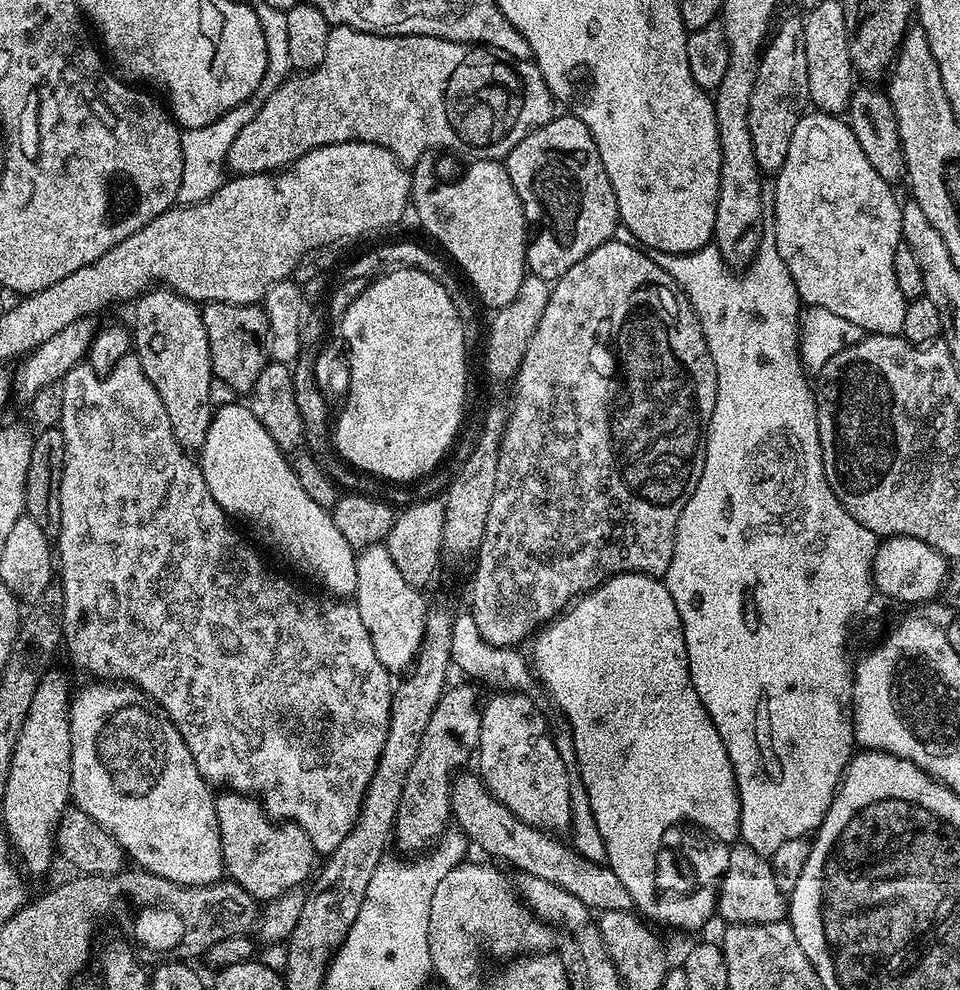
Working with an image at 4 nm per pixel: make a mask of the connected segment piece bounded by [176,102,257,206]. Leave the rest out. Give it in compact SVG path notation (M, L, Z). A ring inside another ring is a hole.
M245 102L232 108L225 116L217 118L213 124L187 129L181 135L182 182L178 186L176 195L176 199L181 205L200 204L204 200L209 200L220 189L220 185L226 179L228 152L234 146L234 140L238 138L238 134L242 134L242 128L250 122L250 118L254 118L256 110L255 103Z

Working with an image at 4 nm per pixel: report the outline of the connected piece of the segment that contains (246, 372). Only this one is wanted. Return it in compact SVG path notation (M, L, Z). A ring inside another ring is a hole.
M259 303L209 304L202 308L202 322L210 342L213 377L222 379L237 394L251 393L258 376L270 362L268 316Z

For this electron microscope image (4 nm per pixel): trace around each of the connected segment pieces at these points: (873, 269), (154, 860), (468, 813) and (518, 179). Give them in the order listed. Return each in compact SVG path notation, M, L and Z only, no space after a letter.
M819 110L809 111L801 116L798 126L794 126L794 134L790 134L790 150L786 150L786 158L782 162L779 172L775 173L776 197L770 200L770 216L776 219L776 229L774 235L776 238L776 249L786 262L786 270L794 278L794 286L798 290L801 301L808 308L821 308L830 310L830 314L838 314L838 318L846 318L846 322L854 322L854 326L860 328L861 333L871 334L873 336L898 336L904 331L906 322L906 310L908 301L904 299L902 290L898 290L898 278L894 274L894 250L902 242L902 214L900 213L902 204L894 193L893 185L887 184L870 166L866 159L866 154L862 154L862 146L858 146L858 138L849 130L847 123L840 116L830 116L827 112Z
M88 682L84 689L77 691L72 697L72 800L75 807L81 808L104 832L109 832L123 846L125 853L137 860L139 867L145 872L153 872L156 876L166 878L175 884L214 884L225 875L224 855L222 854L222 838L218 830L218 814L216 813L216 796L213 785L202 778L198 766L194 762L194 754L190 754L190 746L178 734L178 726L158 706L153 696L148 695L135 684L127 682Z
M461 775L458 782L452 785L452 820L455 827L463 832L475 847L477 844L488 855L485 857L496 862L505 860L506 863L513 864L516 872L534 874L534 878L546 878L546 882L562 886L562 890L574 894L578 902L597 913L633 911L630 890L622 886L618 874L614 874L614 870L607 864L590 862L590 858L586 858L567 843L564 845L554 840L550 837L553 835L547 831L532 828L526 822L522 822L502 802L498 802L498 798L494 798L479 775L463 776Z
M560 114L553 118L549 124L535 128L529 136L522 138L522 142L518 142L518 146L514 146L514 150L506 157L506 167L510 174L510 182L514 182L514 190L524 207L524 222L528 225L530 233L526 268L531 275L549 282L555 282L559 276L566 274L566 270L570 270L570 266L582 262L582 258L586 258L586 254L590 254L590 250L598 250L598 246L602 246L607 240L611 240L617 235L616 228L618 229L620 224L620 211L614 194L614 186L610 186L610 178L606 178L606 170L602 166L602 158L598 154L598 146L594 142L590 130L586 130L586 126L577 116Z

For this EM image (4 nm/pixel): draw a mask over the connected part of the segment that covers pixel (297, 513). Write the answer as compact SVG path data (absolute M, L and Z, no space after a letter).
M247 403L222 405L213 411L198 463L214 502L229 517L257 524L262 531L269 532L273 542L288 555L289 562L298 571L313 576L325 593L336 598L348 598L355 593L357 553L342 538L342 530L334 526L331 511L318 506L302 490L289 457L270 438L266 426L258 422Z

